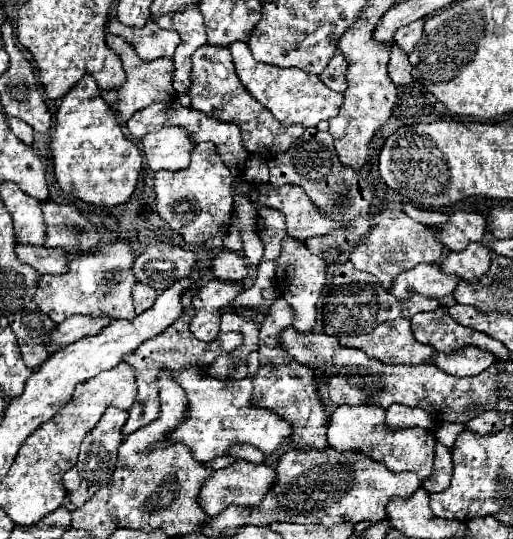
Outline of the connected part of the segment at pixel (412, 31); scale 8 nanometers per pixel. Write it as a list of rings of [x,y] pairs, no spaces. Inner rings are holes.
[[[418,19],[418,21],[414,21],[414,23],[410,23],[410,25],[402,27],[402,29],[398,29],[398,33],[394,35],[394,43],[398,43],[402,47],[402,51],[406,51],[410,55],[412,49],[414,49],[414,45],[424,35],[422,27],[424,27],[424,19]]]

